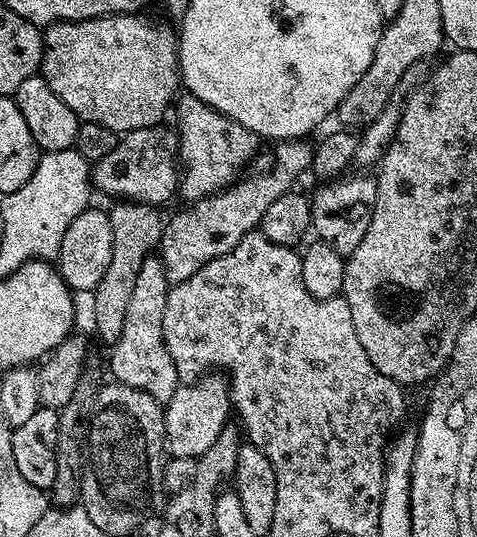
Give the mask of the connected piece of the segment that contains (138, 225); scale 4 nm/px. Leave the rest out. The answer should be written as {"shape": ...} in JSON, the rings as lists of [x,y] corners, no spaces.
{"shape":[[[119,200],[112,206],[115,207],[110,207],[109,213],[113,228],[113,256],[109,256],[109,268],[105,268],[101,284],[95,286],[95,299],[91,302],[91,310],[95,313],[95,330],[107,348],[115,345],[121,336],[121,328],[125,328],[125,312],[129,309],[129,300],[133,300],[133,287],[137,285],[141,264],[156,253],[165,221],[164,215],[159,215],[156,207],[146,206],[144,202]]]}

